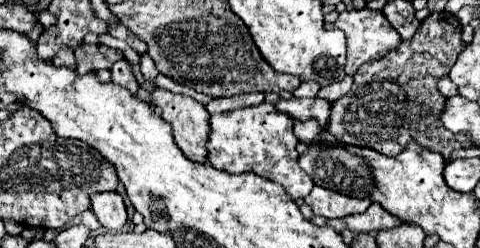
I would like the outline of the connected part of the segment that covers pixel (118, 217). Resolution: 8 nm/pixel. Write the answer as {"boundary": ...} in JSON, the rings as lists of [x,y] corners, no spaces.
{"boundary":[[[94,193],[90,197],[92,211],[102,227],[108,231],[120,231],[126,223],[126,205],[124,199],[114,193]]]}

